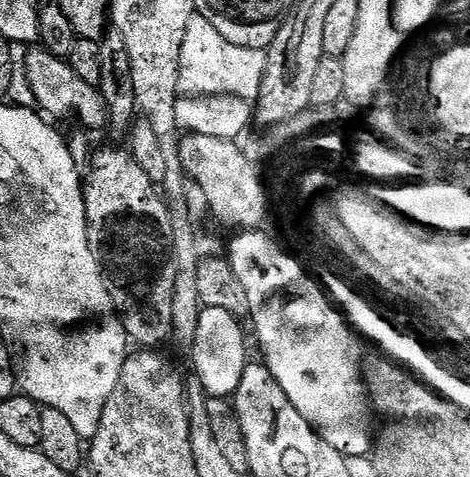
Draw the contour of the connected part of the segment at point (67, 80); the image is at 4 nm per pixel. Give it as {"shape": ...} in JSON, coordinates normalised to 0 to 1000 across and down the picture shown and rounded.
{"shape":[[[68,99],[53,111],[60,113],[51,119],[51,170],[60,176],[70,208],[77,210],[74,226],[87,239],[104,247],[162,243],[181,262],[177,264],[181,273],[223,268],[226,231],[206,180],[166,166],[166,157],[157,157],[138,122],[117,119],[115,113],[98,109],[91,99]]]}

